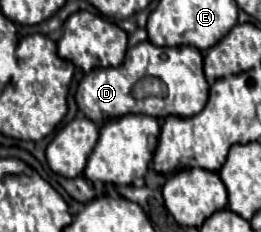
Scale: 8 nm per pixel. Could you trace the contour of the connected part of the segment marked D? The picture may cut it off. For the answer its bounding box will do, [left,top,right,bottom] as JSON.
[77,41,209,123]

